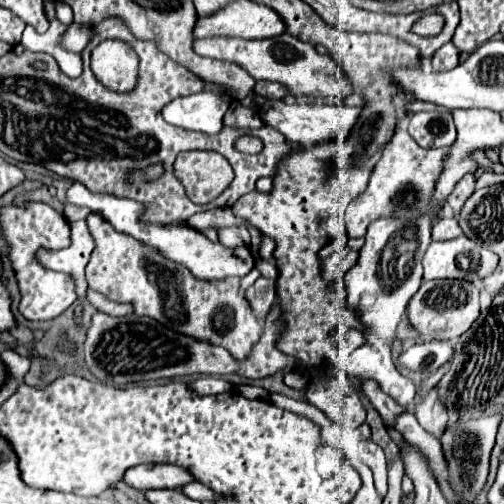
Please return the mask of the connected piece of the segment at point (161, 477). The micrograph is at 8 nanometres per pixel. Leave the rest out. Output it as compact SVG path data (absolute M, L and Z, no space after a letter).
M139 464L125 472L123 480L139 490L157 490L149 486L163 488L183 488L189 482L197 482L189 470L173 464Z

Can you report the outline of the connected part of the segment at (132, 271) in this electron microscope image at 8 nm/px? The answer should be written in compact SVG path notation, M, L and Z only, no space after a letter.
M91 212L87 216L87 228L93 236L95 248L85 268L87 284L91 290L105 294L119 304L131 304L133 314L149 316L157 322L171 326L191 338L211 342L227 348L237 360L251 354L251 348L259 342L263 322L253 314L249 302L241 294L241 278L225 280L199 280L185 266L167 262L159 250L145 246L133 236L117 232L101 214Z

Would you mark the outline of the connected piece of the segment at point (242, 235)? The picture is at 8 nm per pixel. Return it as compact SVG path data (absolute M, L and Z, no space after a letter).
M221 228L219 230L219 242L223 246L229 246L229 248L249 246L251 236L249 236L247 228Z

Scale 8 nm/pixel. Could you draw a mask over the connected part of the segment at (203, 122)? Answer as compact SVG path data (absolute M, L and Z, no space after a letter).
M205 88L203 92L176 98L163 108L163 118L169 124L197 130L205 134L217 134L223 128L223 116L231 106L227 94Z

